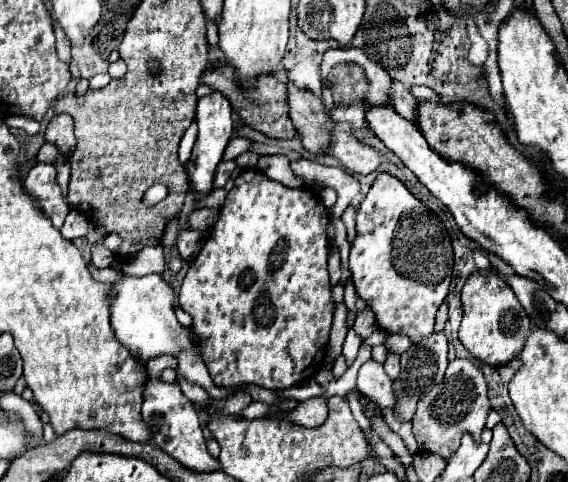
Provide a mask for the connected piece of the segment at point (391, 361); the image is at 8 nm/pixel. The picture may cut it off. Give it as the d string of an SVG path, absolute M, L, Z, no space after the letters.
M388 351L388 357L386 357L386 361L384 361L384 369L386 369L386 373L388 373L392 379L396 379L396 375L398 375L398 371L400 371L400 355Z

